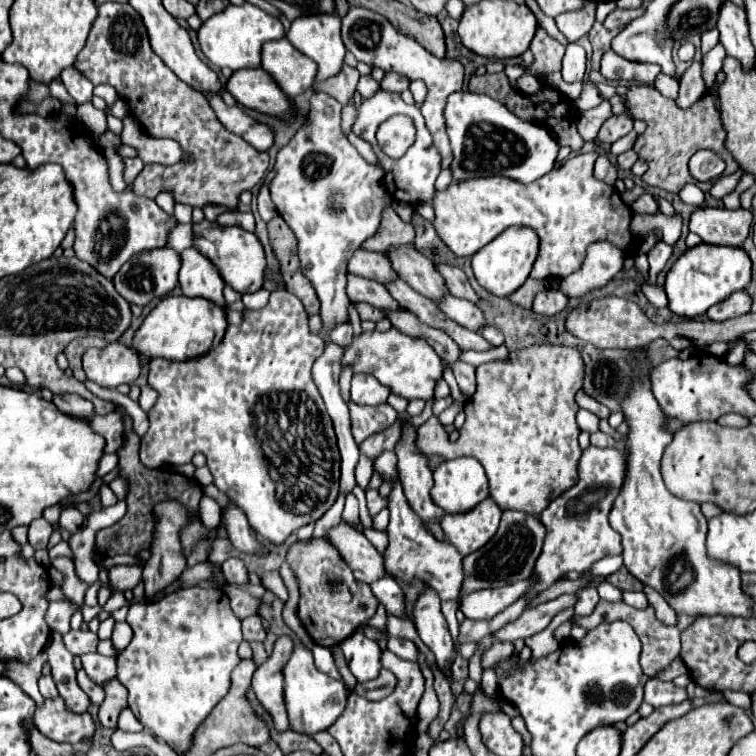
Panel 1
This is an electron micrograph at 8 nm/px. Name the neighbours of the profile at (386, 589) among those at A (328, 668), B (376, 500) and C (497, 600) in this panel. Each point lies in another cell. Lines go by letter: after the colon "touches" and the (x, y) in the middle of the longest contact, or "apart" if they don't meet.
A: apart
B: apart
C: apart

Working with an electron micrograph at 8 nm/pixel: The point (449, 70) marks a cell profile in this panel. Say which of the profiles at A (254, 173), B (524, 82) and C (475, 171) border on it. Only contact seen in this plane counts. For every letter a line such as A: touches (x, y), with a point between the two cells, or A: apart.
A: apart
B: apart
C: touches (444, 126)

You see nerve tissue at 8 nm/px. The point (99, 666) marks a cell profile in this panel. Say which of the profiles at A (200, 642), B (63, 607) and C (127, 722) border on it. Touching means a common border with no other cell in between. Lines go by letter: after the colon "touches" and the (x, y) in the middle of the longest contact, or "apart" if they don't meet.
A: touches (116, 667)
B: apart
C: apart

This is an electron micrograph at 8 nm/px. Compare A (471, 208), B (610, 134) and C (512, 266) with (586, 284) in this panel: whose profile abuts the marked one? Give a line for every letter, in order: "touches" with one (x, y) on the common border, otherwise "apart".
A: touches (587, 248)
B: apart
C: apart

